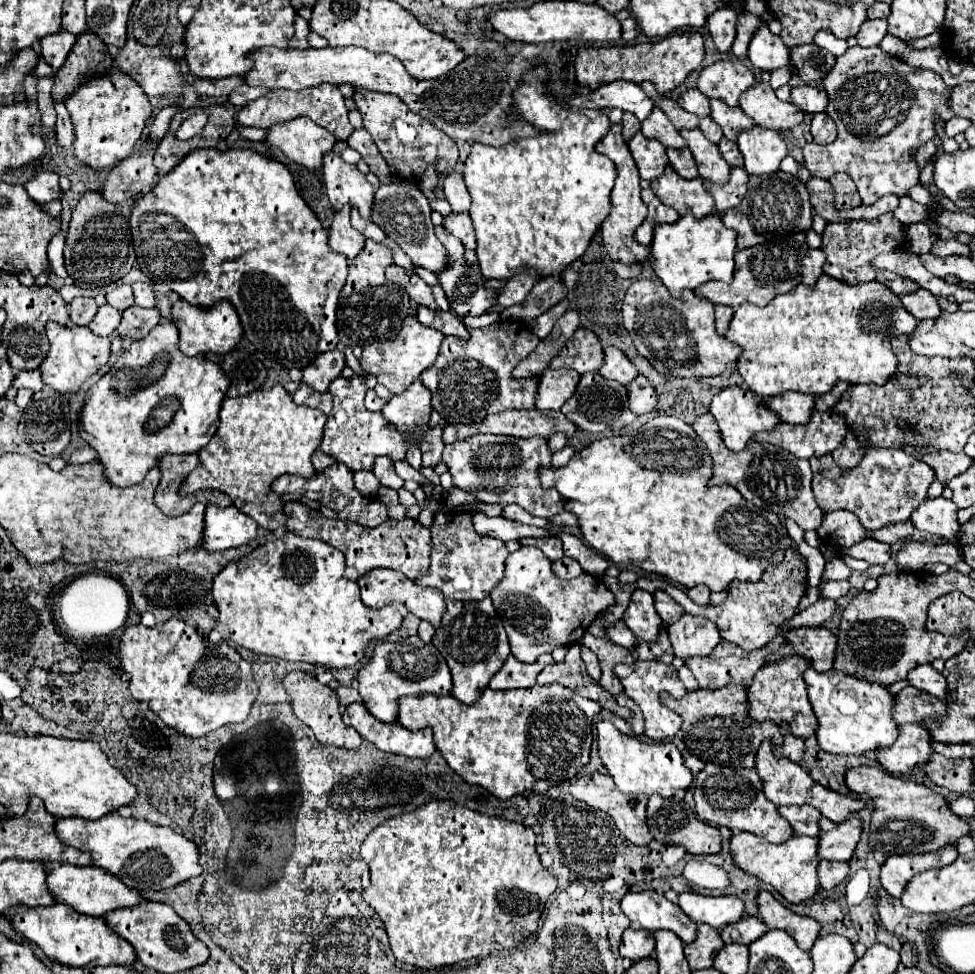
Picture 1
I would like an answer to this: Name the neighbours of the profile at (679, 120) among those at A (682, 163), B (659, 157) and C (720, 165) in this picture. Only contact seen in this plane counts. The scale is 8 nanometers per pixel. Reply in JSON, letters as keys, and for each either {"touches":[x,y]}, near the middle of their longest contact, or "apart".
{"A":"apart","B":"apart","C":{"touches":[689,129]}}

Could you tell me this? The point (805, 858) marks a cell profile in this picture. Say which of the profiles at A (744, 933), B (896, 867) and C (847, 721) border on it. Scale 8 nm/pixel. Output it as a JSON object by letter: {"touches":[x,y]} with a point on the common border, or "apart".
{"A":"apart","B":"apart","C":"apart"}

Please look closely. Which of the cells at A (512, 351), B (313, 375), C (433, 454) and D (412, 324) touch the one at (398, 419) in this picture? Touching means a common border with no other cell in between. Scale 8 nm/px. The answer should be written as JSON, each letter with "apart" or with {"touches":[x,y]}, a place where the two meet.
{"A":{"touches":[429,391]},"B":"apart","C":{"touches":[421,446]},"D":{"touches":[408,387]}}

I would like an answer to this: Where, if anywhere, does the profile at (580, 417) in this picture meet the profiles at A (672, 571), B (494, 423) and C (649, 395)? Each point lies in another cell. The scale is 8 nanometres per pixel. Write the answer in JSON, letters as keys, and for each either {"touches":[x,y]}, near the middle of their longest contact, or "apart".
{"A":{"touches":[606,435]},"B":{"touches":[569,419]},"C":{"touches":[628,401]}}

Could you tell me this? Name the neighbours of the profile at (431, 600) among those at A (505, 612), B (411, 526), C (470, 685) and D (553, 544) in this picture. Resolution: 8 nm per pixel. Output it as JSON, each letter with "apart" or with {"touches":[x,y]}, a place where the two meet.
{"A":"apart","B":{"touches":[389,569]},"C":{"touches":[443,614]},"D":"apart"}

